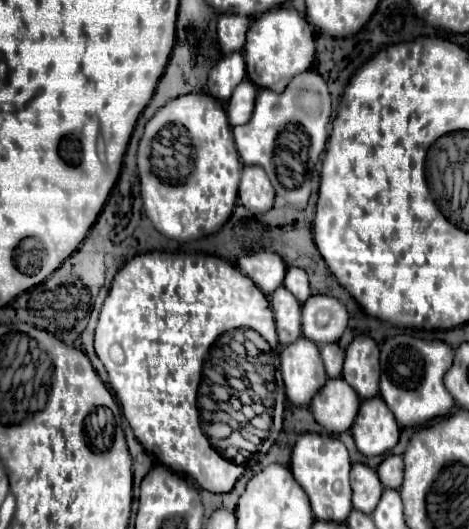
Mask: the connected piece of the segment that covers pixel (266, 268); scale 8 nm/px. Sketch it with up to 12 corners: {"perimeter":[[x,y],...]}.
{"perimeter":[[273,251],[239,257],[237,267],[267,295],[287,271]]}

